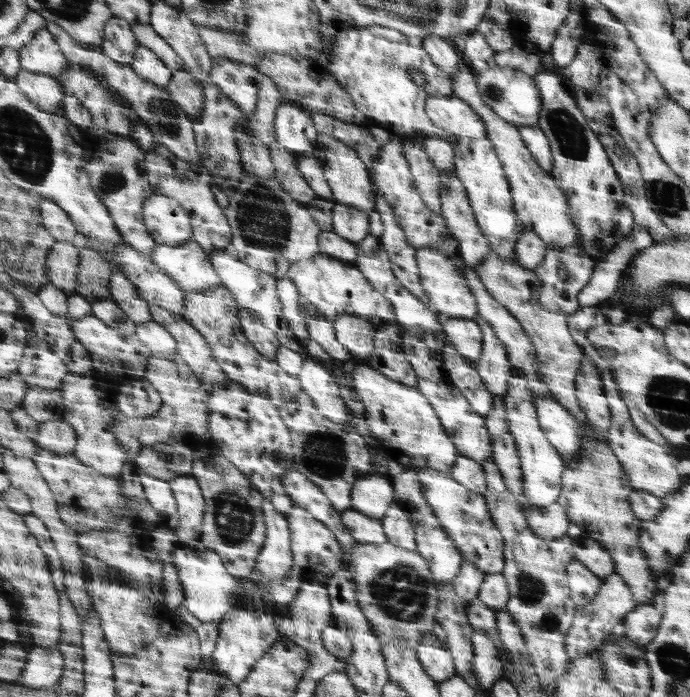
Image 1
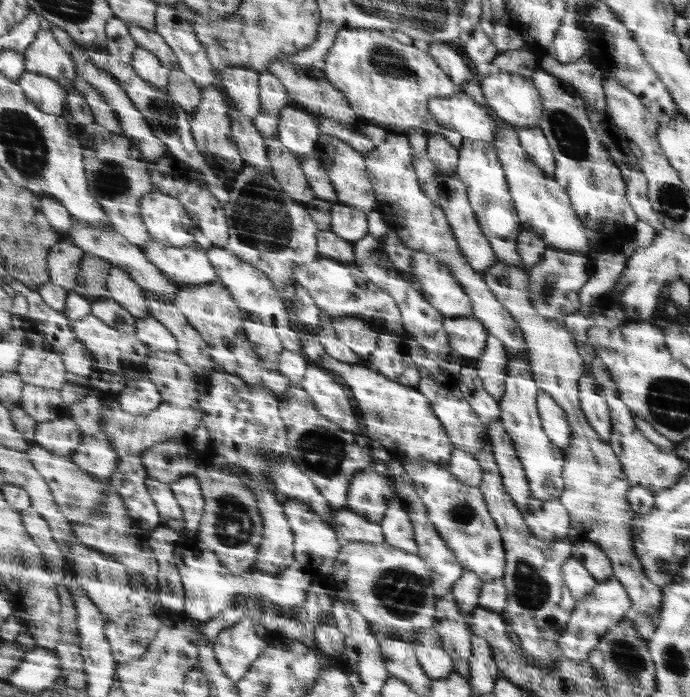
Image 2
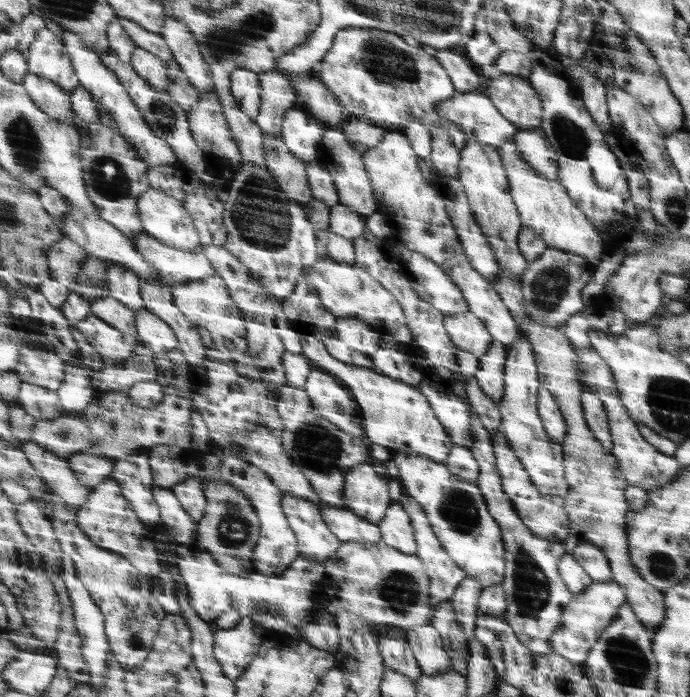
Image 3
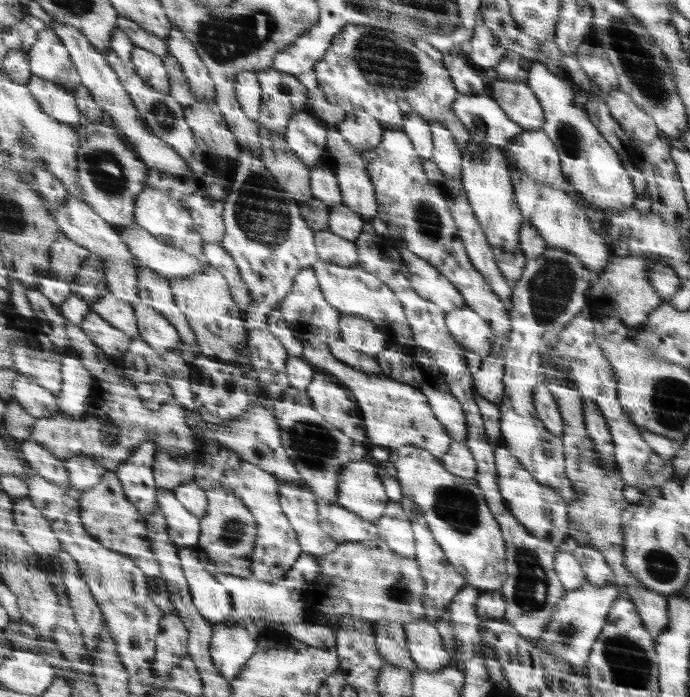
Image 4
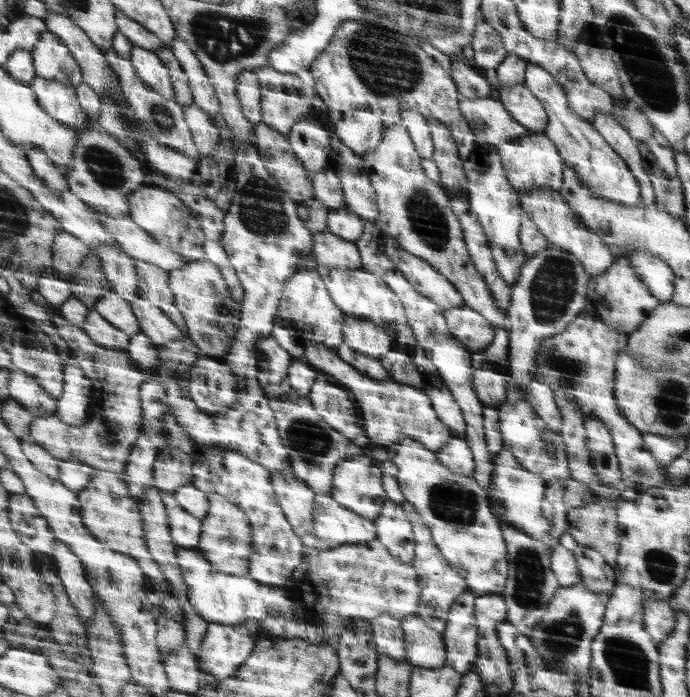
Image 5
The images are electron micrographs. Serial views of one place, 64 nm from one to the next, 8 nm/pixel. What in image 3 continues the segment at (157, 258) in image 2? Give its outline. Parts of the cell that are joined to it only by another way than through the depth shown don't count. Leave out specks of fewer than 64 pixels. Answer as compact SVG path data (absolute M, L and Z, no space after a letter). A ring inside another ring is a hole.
M148 231L133 241L166 285L206 279L217 273L204 247L197 252L188 252L166 244Z

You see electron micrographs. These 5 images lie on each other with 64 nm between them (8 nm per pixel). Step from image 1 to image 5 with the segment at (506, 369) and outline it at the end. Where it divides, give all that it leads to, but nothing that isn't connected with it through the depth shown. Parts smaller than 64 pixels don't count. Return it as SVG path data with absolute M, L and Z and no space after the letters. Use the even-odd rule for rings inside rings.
M484 362L474 372L474 384L483 406L497 409L504 402L507 384L500 364Z

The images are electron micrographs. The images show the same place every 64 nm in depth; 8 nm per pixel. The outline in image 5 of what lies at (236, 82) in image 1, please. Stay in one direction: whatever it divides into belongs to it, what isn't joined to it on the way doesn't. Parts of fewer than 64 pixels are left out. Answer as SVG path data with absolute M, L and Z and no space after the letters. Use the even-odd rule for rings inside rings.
M243 71L238 76L238 98L243 106L244 116L252 123L260 123L263 118L262 86L255 71Z

